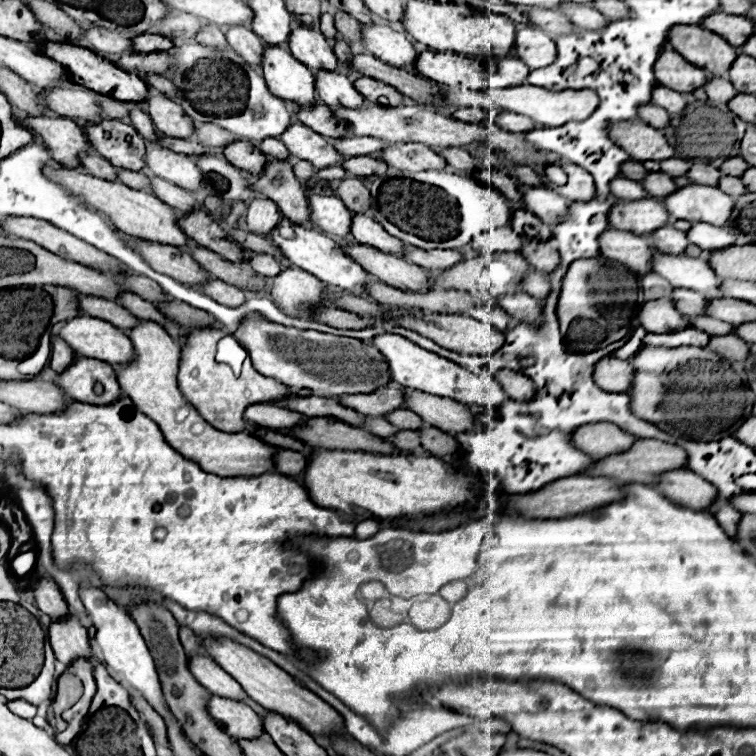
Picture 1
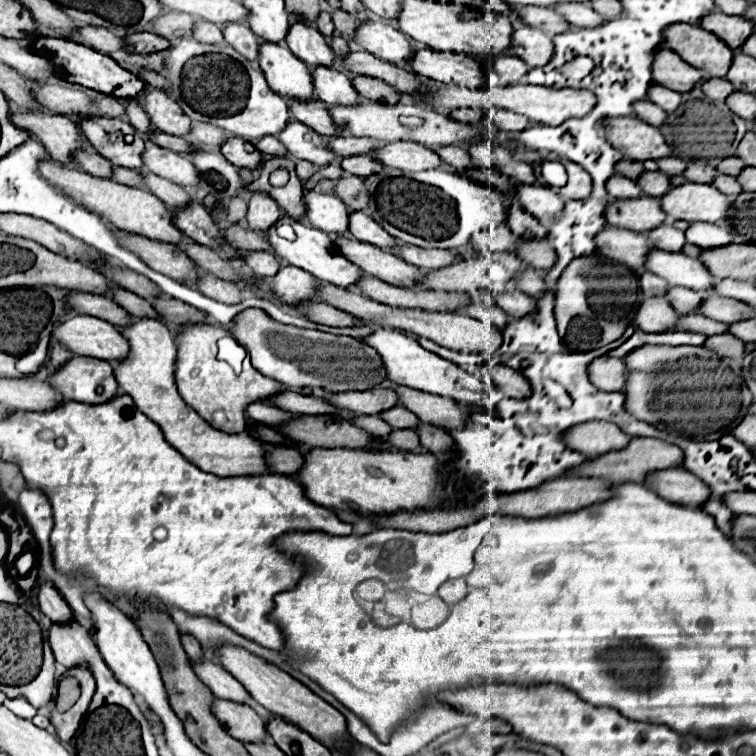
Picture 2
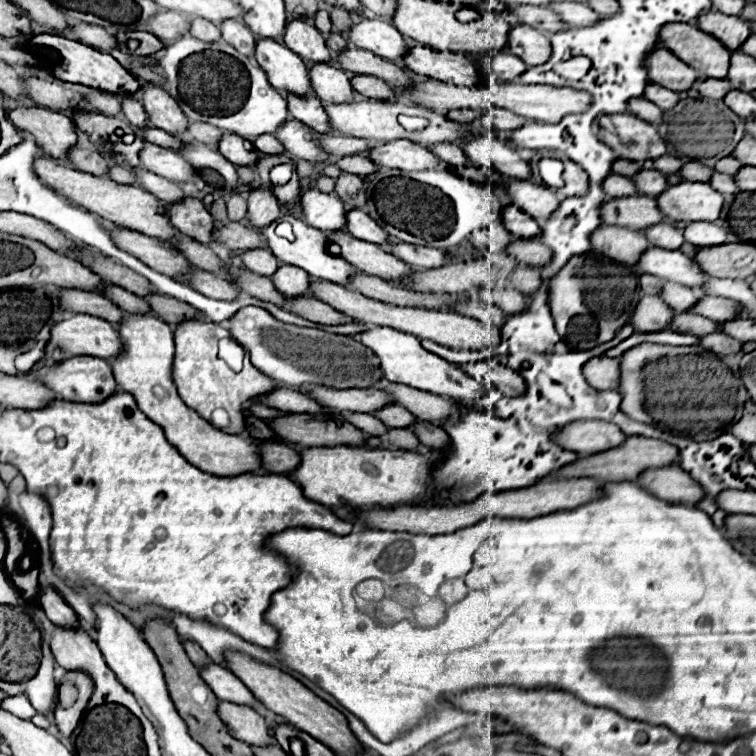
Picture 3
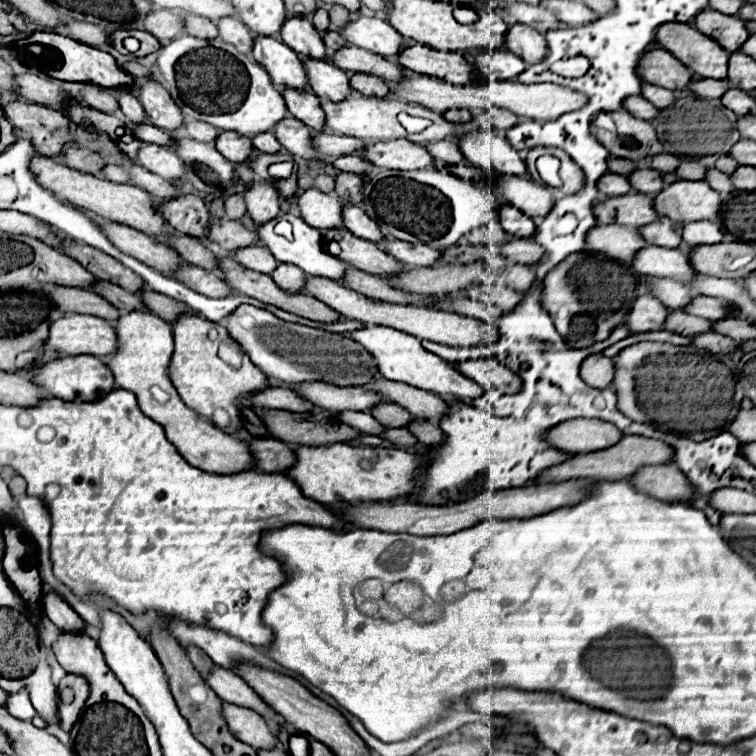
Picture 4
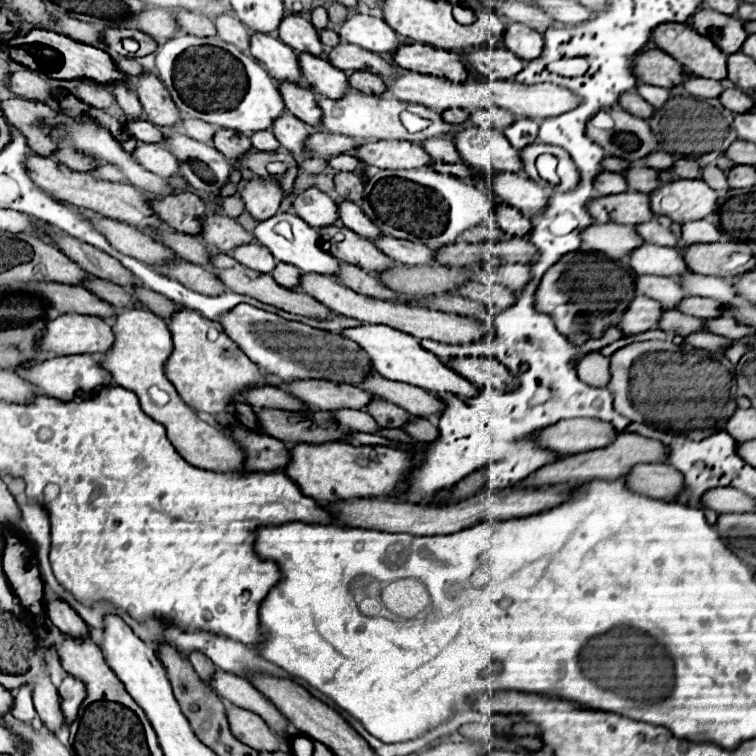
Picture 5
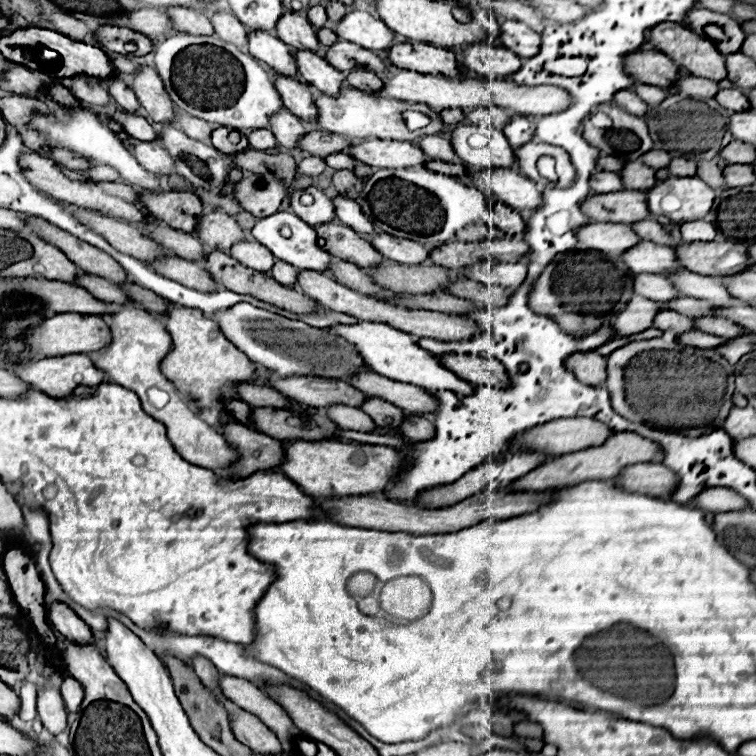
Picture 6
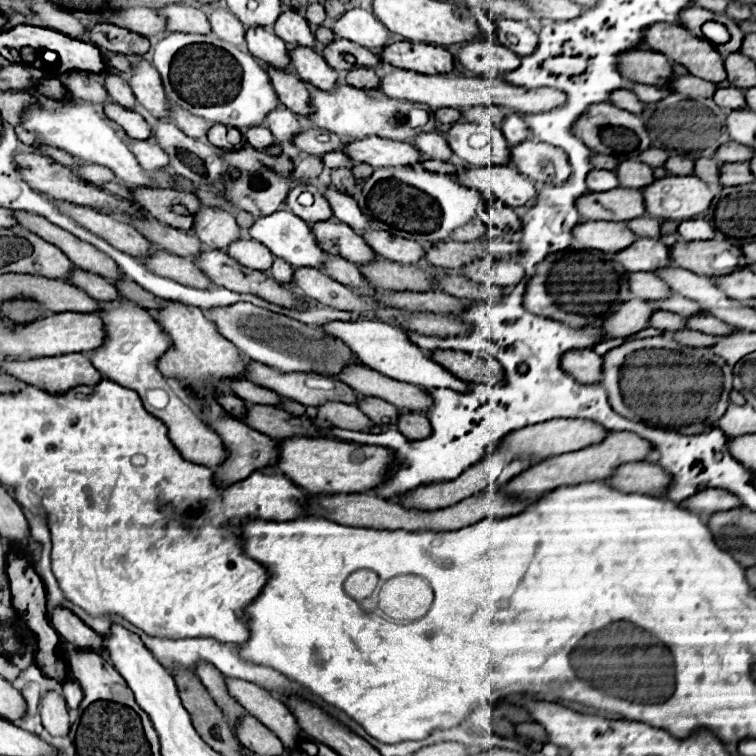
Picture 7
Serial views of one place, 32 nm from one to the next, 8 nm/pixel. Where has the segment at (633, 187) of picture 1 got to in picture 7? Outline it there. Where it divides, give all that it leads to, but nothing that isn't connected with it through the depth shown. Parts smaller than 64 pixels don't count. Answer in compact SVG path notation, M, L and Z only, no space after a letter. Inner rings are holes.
M590 170L586 178L586 186L590 192L606 192L618 188L618 178L612 170Z

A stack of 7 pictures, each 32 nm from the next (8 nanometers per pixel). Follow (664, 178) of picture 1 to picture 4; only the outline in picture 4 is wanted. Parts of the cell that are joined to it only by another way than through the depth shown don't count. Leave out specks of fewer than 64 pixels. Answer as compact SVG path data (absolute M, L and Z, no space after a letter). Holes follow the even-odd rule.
M636 168L632 174L628 174L628 182L632 190L642 194L656 194L662 188L662 178L658 170L648 168Z

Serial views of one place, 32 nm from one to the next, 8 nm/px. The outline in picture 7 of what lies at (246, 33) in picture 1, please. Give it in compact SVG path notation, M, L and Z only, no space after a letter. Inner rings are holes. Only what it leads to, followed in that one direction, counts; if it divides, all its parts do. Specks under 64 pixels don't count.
M214 8L214 10L210 10L208 20L210 20L212 32L218 38L222 38L230 44L236 44L236 46L244 44L244 24L232 12L228 12L224 8Z

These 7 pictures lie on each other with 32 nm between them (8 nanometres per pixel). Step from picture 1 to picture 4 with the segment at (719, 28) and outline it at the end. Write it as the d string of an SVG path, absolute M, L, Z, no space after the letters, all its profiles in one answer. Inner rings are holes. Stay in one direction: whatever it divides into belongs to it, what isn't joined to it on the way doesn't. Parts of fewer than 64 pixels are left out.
M702 10L696 16L694 24L702 34L712 36L726 52L738 50L750 36L746 30L746 22L736 16L726 18L726 14L714 14L714 10Z

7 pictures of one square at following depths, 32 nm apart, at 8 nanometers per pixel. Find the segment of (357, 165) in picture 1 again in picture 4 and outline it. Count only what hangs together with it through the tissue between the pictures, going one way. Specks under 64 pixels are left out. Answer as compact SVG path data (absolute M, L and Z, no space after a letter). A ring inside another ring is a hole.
M340 156L332 162L332 166L342 172L354 172L354 174L366 174L372 170L372 164L362 160L360 156Z

